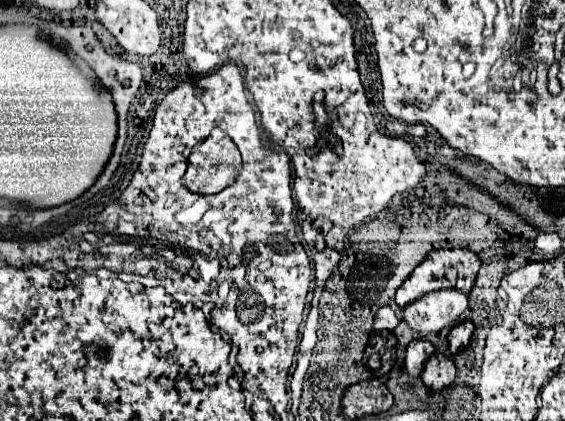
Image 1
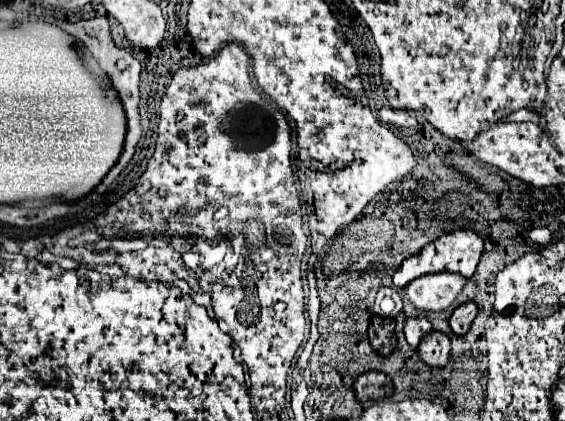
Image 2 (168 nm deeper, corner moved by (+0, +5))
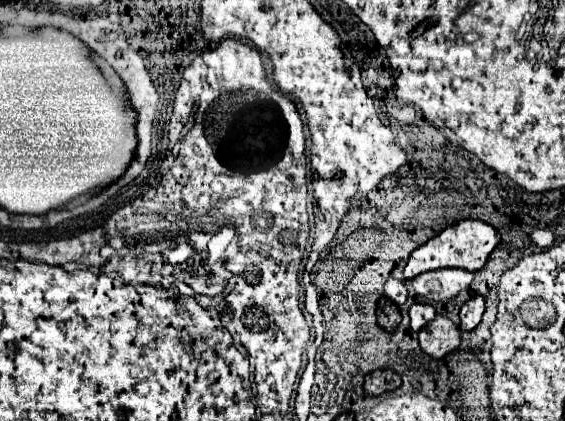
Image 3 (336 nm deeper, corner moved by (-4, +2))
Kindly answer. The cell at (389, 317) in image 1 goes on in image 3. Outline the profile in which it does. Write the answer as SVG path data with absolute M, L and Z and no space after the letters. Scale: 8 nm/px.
M396 278L386 280L384 292L386 292L386 296L388 296L394 304L398 304L398 306L402 306L402 304L406 302L406 298L408 298L408 292L406 292L404 282L402 282L402 280L396 280Z

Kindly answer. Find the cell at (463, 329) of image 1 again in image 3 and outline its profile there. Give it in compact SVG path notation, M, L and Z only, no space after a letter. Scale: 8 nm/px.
M482 296L470 298L460 310L460 330L462 332L474 330L480 324L482 314L484 314L484 298Z

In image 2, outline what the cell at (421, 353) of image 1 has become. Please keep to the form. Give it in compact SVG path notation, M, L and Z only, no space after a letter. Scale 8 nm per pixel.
M418 315L418 317L408 317L406 325L404 325L404 335L406 335L406 341L412 349L418 347L418 341L432 331L432 325L428 321L428 317L424 315Z

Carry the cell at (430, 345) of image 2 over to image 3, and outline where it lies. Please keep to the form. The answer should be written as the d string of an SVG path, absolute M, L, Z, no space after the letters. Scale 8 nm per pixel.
M436 316L418 332L420 348L432 358L444 358L458 348L458 326L446 316Z

